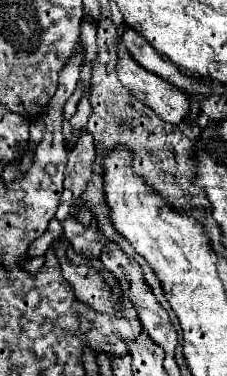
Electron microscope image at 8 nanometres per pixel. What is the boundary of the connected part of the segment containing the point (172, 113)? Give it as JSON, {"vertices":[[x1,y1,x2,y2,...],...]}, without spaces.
{"vertices":[[124,43,120,47,118,79,122,85,138,97,146,107,150,107,162,121,180,125,190,115,190,99,186,93,176,89,172,83,160,79,158,75,142,69,128,53]]}

